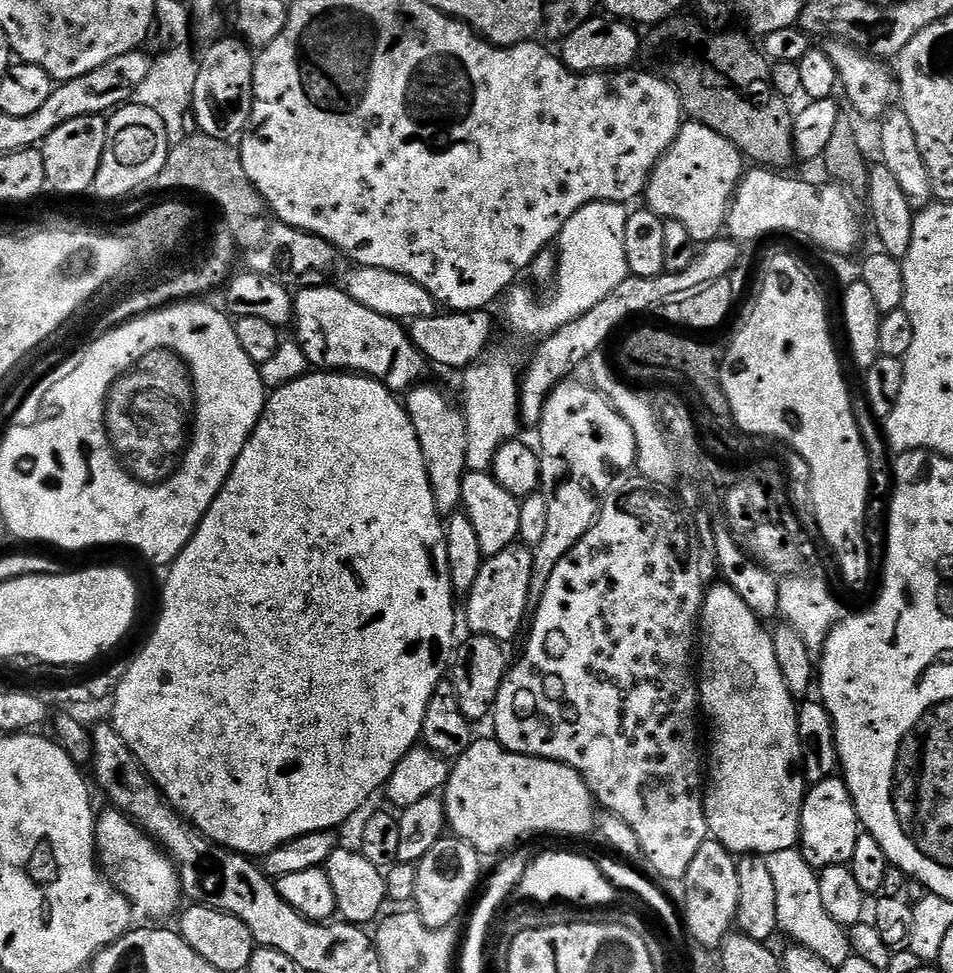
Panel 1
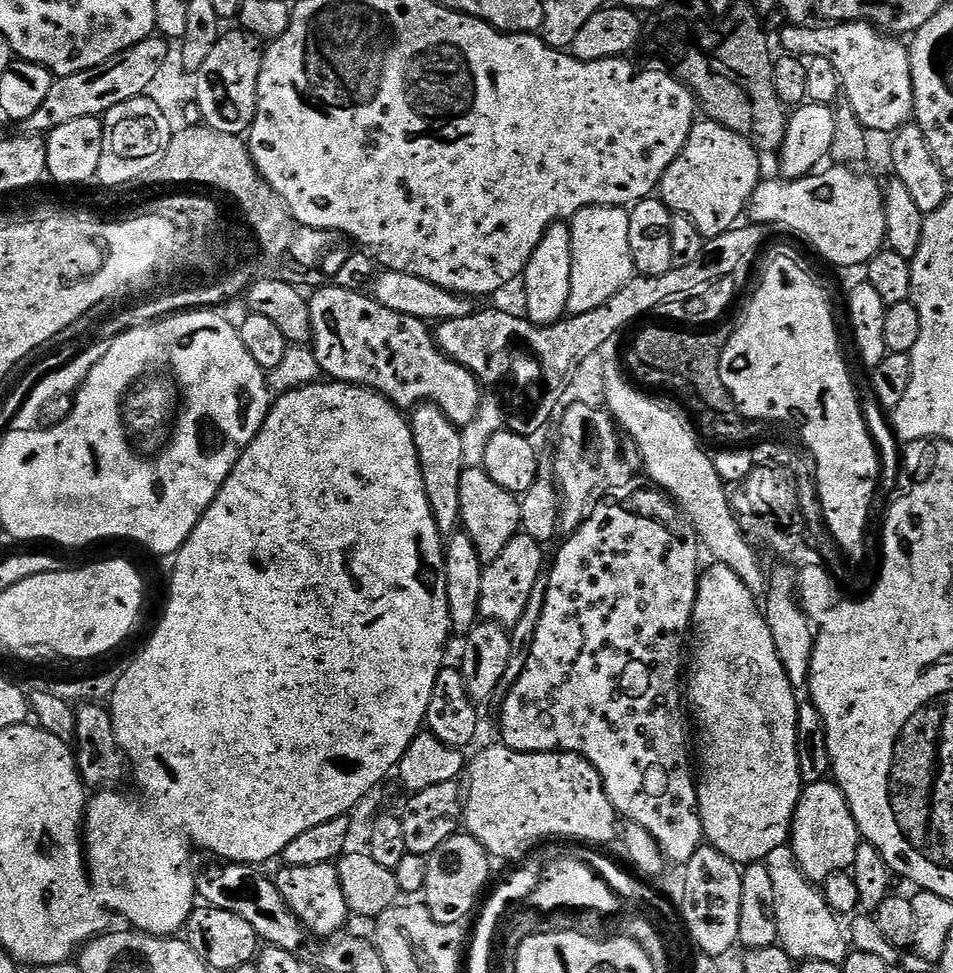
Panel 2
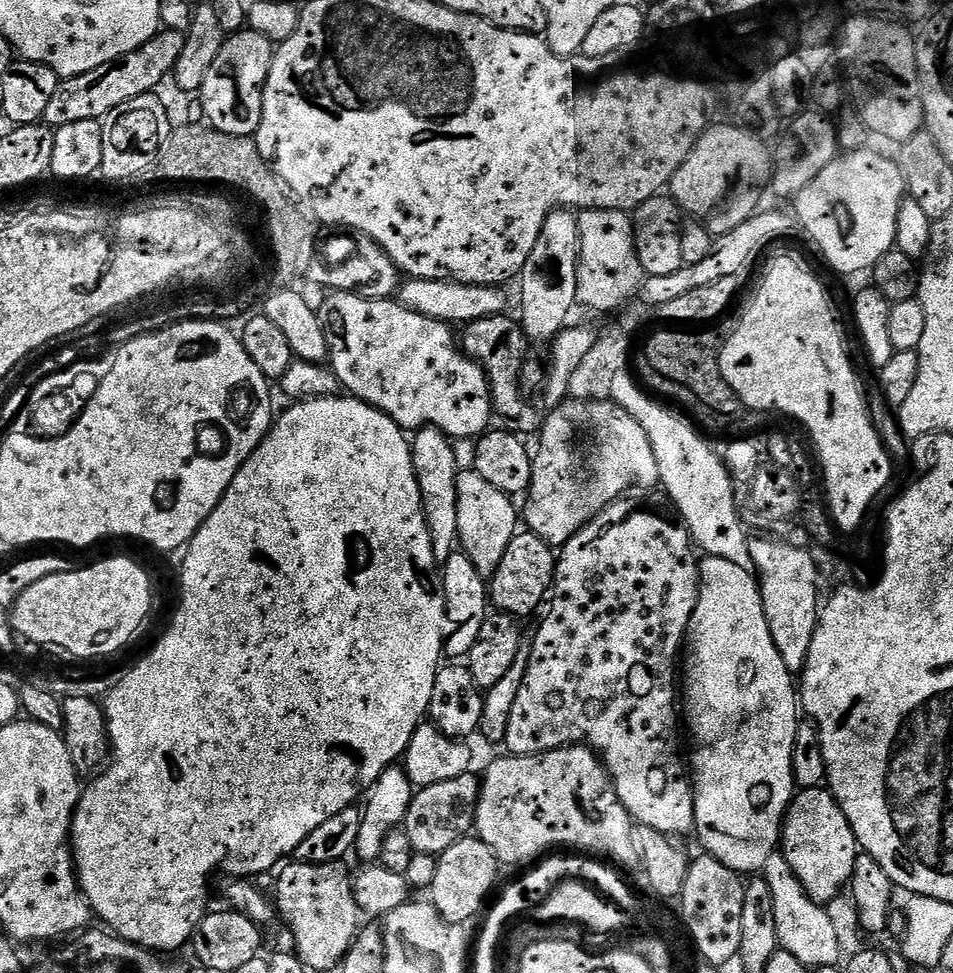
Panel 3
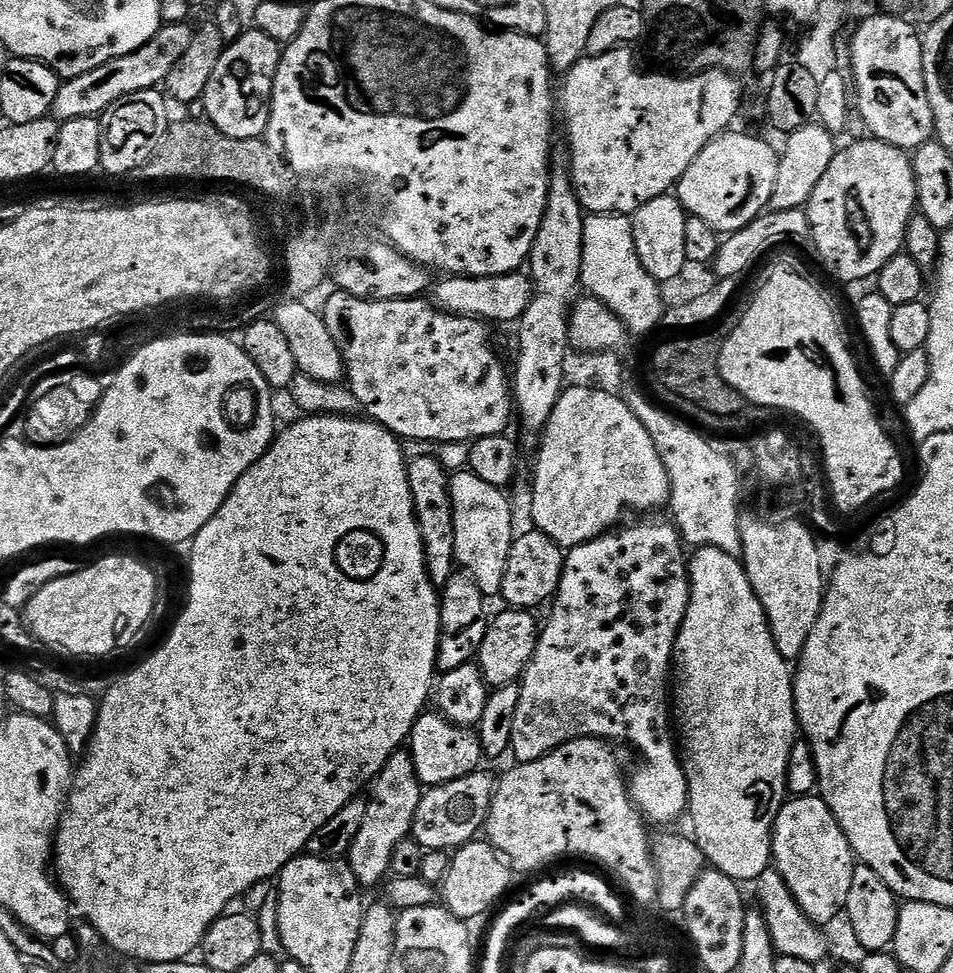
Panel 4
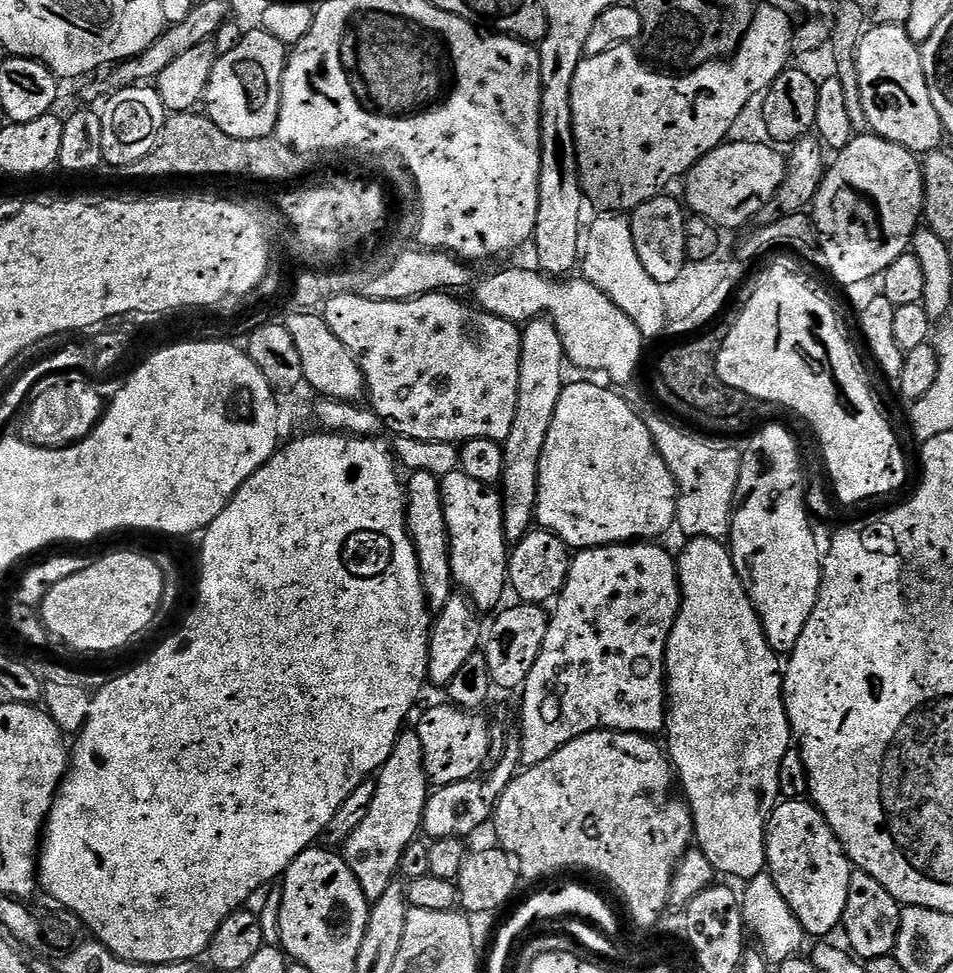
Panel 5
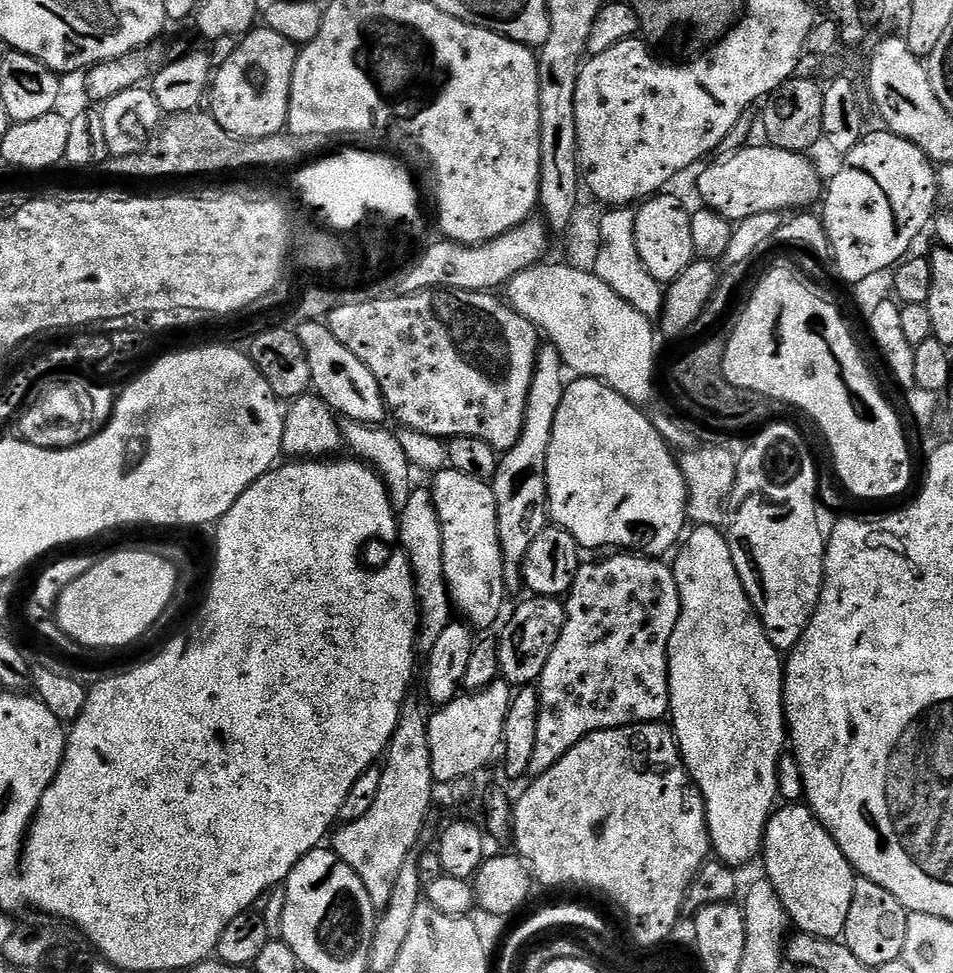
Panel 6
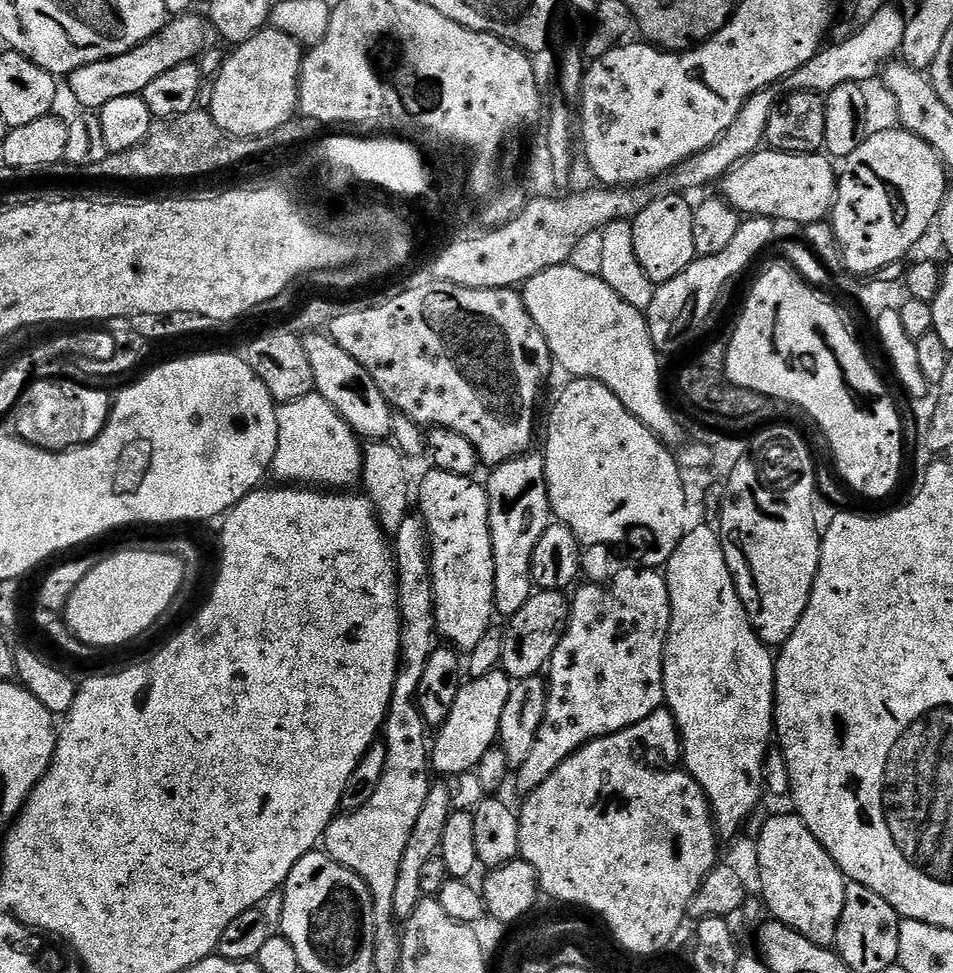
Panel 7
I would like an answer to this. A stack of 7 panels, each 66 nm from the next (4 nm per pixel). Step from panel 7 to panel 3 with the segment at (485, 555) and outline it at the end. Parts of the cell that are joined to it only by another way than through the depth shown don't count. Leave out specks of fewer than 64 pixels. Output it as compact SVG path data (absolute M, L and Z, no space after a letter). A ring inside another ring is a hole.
M475 470L461 471L458 478L458 534L459 547L478 566L478 574L490 578L498 570L502 562L502 554L506 554L506 546L518 534L518 508L513 497L502 490L490 486L482 474Z

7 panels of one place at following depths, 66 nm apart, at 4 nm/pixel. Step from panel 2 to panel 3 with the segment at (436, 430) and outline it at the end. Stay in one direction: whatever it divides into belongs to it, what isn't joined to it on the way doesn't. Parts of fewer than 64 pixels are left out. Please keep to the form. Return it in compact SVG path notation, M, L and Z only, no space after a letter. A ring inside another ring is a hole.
M437 428L419 429L411 437L414 474L418 478L418 490L422 494L422 510L426 526L430 530L430 542L434 546L437 564L444 565L460 543L458 534L458 478L462 469L454 458L453 441Z

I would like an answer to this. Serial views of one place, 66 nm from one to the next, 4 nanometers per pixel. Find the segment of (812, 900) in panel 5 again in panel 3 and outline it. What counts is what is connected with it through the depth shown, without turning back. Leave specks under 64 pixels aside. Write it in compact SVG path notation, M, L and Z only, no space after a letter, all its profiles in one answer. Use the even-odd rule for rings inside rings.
M827 787L806 788L793 795L792 805L788 807L788 812L784 816L784 826L780 833L780 848L786 862L789 863L798 882L804 888L805 894L816 904L827 906L851 885L858 845L850 822L846 822L846 814L842 814L839 802L834 799Z

